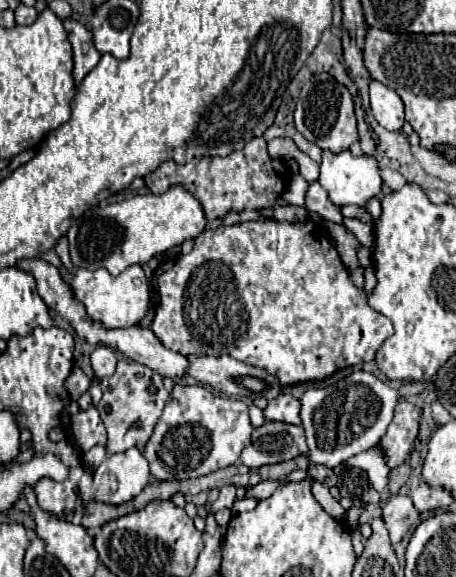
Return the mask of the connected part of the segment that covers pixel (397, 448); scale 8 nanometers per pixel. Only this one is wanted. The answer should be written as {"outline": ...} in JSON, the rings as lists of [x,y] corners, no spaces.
{"outline":[[[408,400],[398,402],[394,410],[394,420],[390,422],[384,438],[378,442],[388,468],[398,468],[412,454],[414,442],[418,438],[420,420],[422,412],[416,404]]]}

